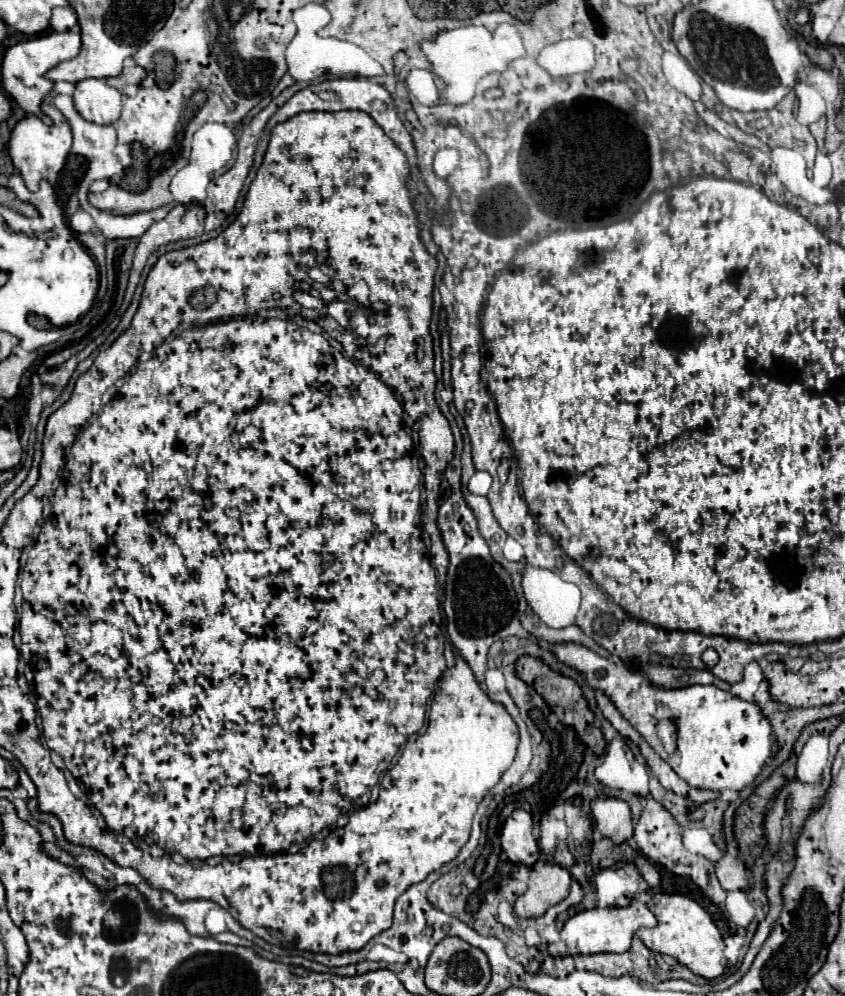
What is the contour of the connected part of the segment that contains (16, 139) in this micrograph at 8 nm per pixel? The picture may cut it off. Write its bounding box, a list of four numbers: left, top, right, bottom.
[8,116,72,192]

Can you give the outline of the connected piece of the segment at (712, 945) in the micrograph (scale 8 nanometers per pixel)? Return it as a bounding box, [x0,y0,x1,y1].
[638,894,726,980]

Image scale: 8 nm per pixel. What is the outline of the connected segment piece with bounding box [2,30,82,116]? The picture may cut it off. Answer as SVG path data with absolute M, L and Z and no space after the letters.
M68 30L68 32L60 32L60 34L48 32L42 36L18 42L16 46L12 46L6 52L4 62L2 62L2 88L4 88L4 92L10 94L24 112L40 116L42 114L40 104L54 88L54 82L46 80L44 74L50 68L54 68L56 64L78 56L80 46L82 46L82 40L80 40L80 32L76 32L76 30Z

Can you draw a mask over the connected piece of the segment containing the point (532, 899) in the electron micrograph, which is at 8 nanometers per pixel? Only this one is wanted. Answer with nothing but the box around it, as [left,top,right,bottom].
[514,862,572,918]

